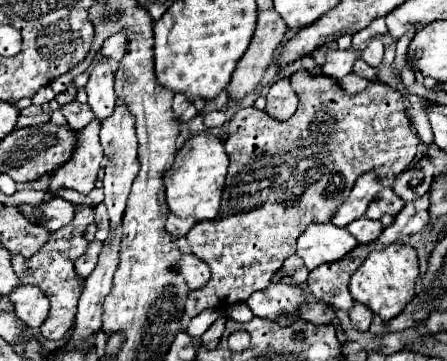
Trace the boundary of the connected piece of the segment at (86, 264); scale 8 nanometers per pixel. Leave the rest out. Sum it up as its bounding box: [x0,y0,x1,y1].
[74,251,96,279]

